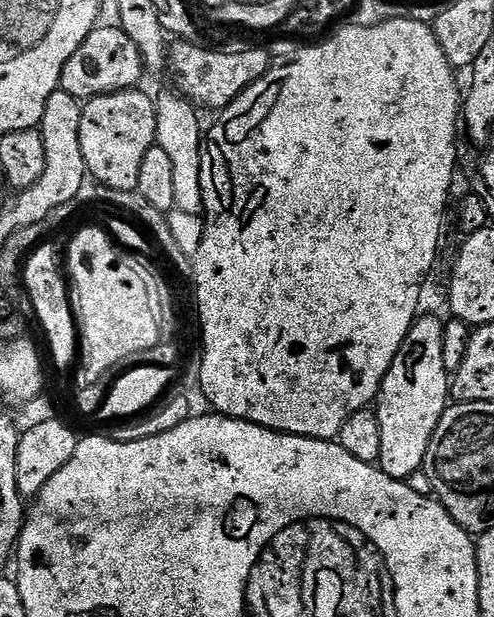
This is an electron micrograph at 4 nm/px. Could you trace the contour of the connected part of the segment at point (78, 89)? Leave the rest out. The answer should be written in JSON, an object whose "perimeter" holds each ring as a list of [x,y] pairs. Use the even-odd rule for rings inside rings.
{"perimeter":[[[113,26],[95,27],[92,33],[88,33],[84,45],[80,45],[80,49],[68,57],[68,65],[64,65],[60,84],[64,93],[72,93],[72,97],[89,101],[112,93],[132,91],[141,84],[138,82],[142,79],[144,64],[140,49],[136,49],[136,41],[132,41],[132,37],[128,37],[121,26]]]}

